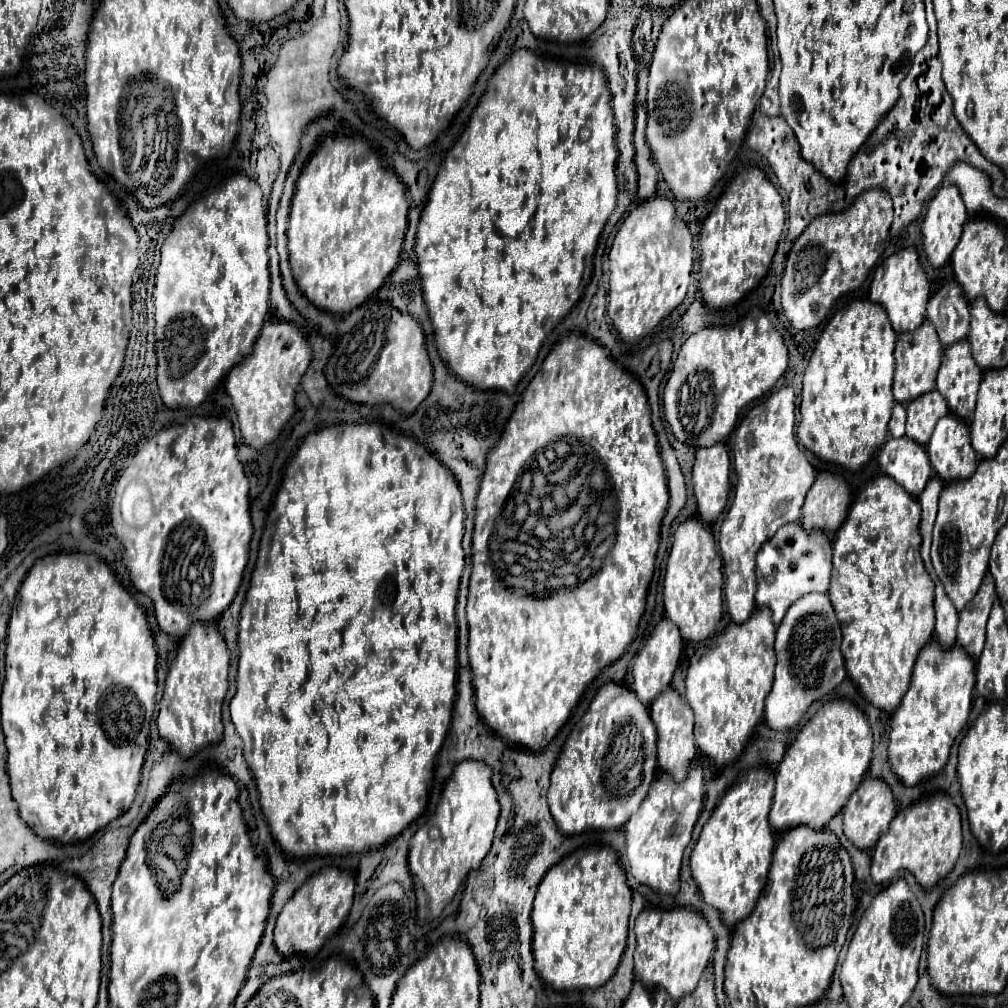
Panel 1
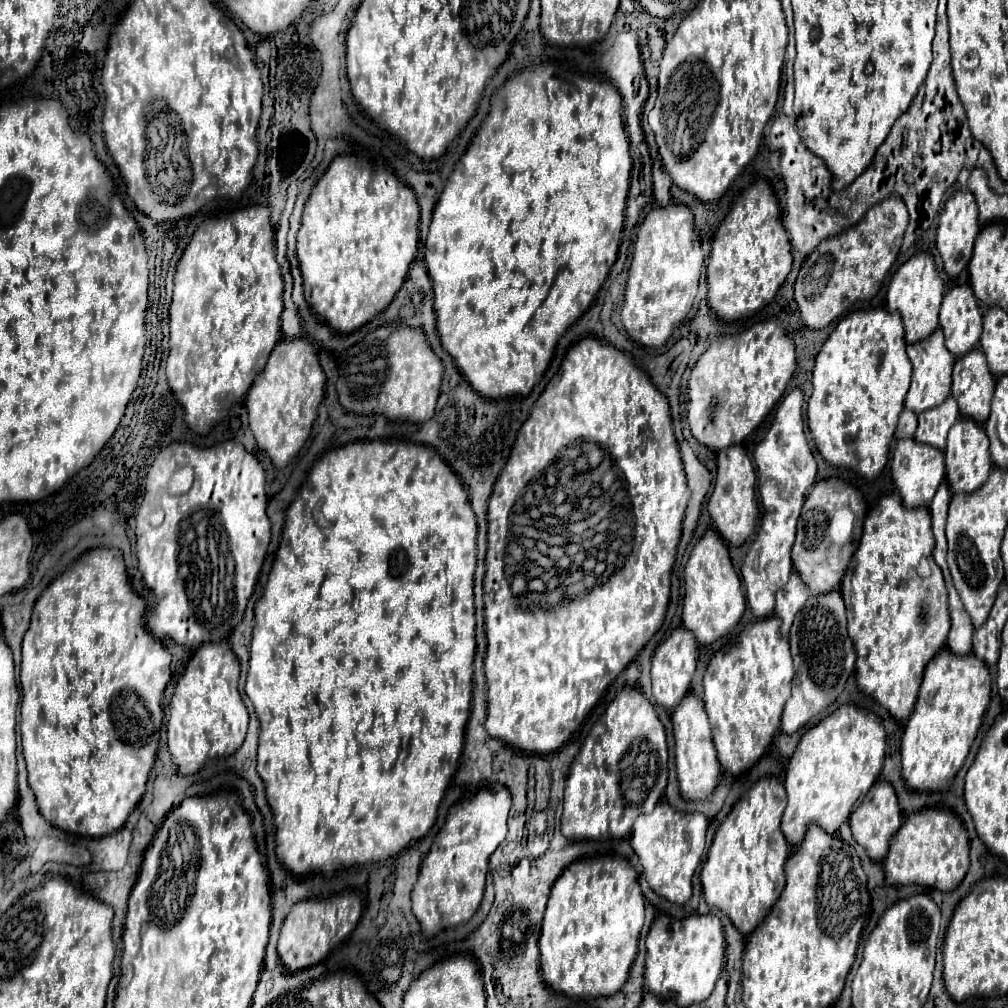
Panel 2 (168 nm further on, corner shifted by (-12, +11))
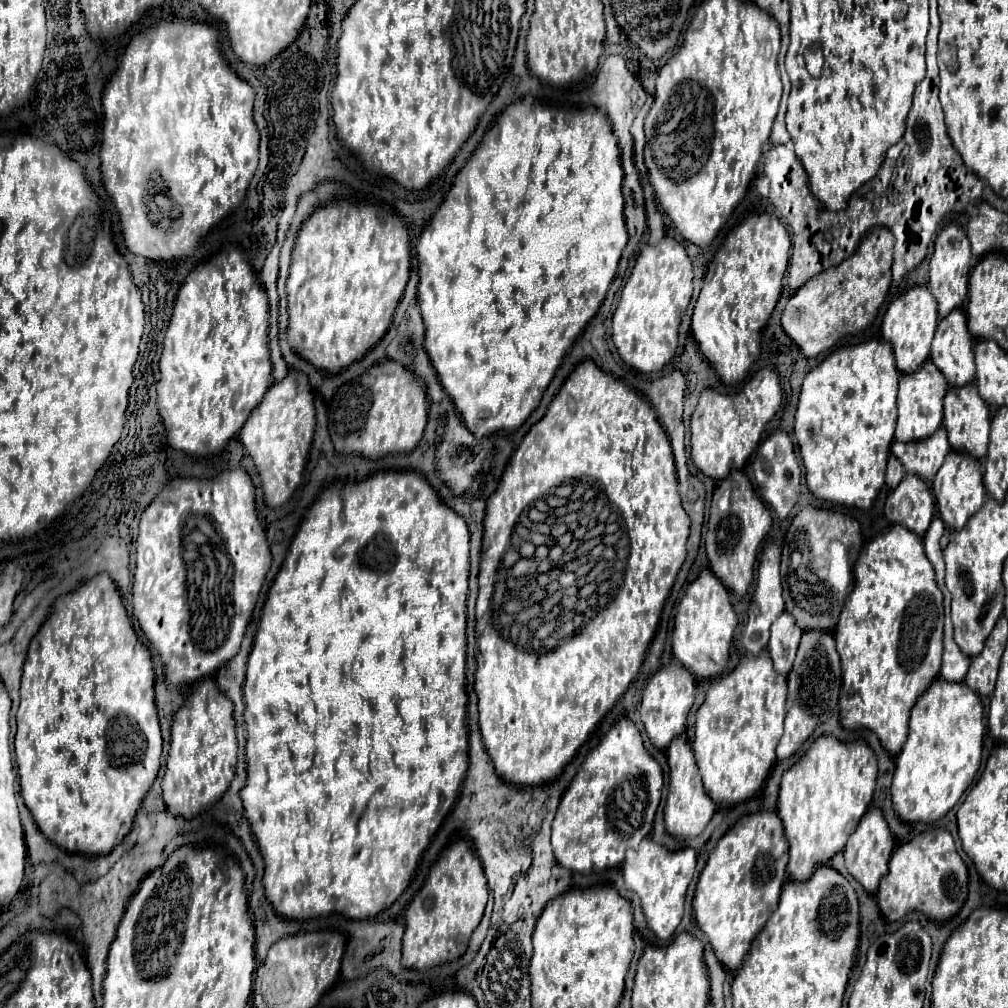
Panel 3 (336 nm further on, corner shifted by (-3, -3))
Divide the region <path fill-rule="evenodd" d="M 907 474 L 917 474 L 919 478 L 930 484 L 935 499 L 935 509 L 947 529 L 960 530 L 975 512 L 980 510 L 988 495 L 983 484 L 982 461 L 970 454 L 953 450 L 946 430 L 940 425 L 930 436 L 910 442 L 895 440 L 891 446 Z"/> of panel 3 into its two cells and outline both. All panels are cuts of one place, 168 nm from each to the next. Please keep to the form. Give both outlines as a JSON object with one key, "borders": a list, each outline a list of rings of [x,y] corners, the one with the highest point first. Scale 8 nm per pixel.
{"borders":[[[[940,425],[938,430],[924,439],[910,442],[893,441],[891,453],[902,461],[905,473],[917,474],[927,484],[931,484],[950,449],[952,445],[946,430]]],[[[950,449],[948,451],[930,487],[934,495],[937,515],[940,515],[948,530],[963,528],[968,519],[980,510],[988,497],[983,484],[982,461],[978,461],[970,454],[959,452],[959,450]]]]}

